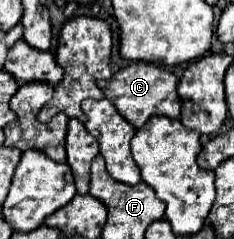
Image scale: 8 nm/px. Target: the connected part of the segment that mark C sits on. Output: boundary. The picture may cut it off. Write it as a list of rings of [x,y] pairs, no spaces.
[[[131,62],[129,66],[113,74],[109,82],[105,82],[103,92],[105,92],[105,98],[109,98],[117,106],[123,118],[127,118],[135,128],[141,128],[155,114],[163,114],[167,118],[179,118],[181,100],[177,94],[177,82],[179,78],[161,66],[145,64],[145,62]]]

